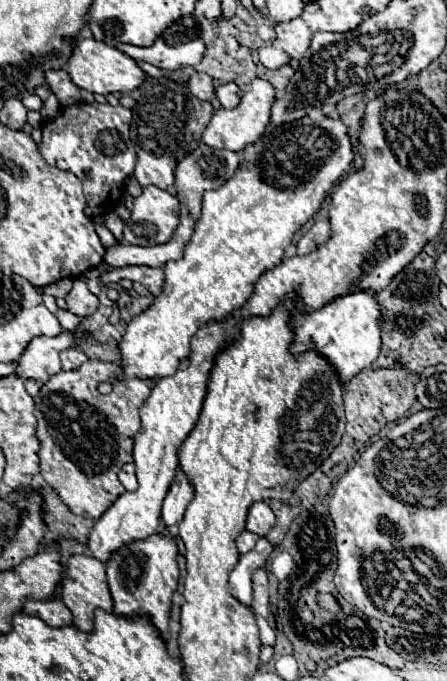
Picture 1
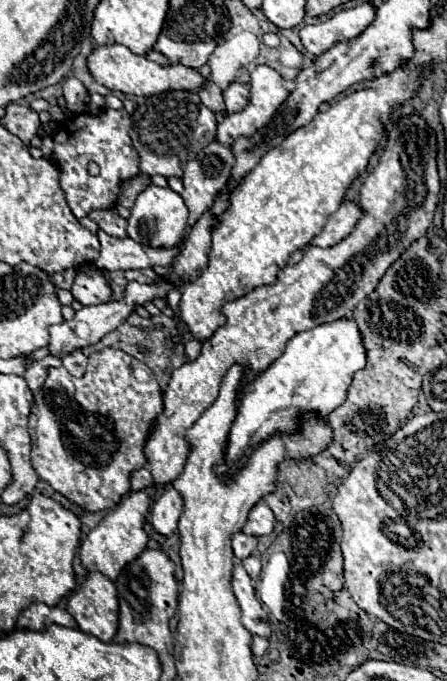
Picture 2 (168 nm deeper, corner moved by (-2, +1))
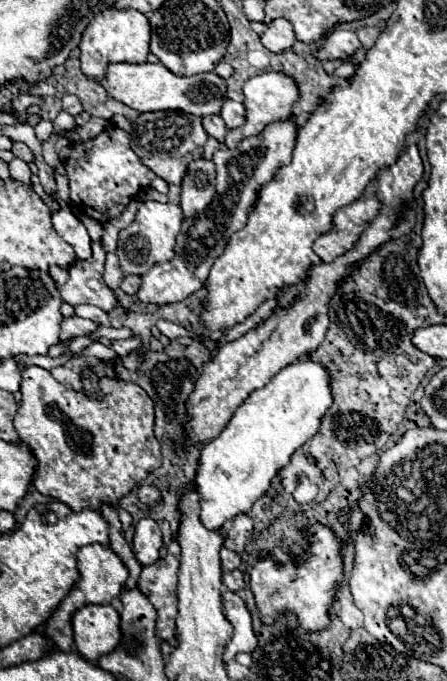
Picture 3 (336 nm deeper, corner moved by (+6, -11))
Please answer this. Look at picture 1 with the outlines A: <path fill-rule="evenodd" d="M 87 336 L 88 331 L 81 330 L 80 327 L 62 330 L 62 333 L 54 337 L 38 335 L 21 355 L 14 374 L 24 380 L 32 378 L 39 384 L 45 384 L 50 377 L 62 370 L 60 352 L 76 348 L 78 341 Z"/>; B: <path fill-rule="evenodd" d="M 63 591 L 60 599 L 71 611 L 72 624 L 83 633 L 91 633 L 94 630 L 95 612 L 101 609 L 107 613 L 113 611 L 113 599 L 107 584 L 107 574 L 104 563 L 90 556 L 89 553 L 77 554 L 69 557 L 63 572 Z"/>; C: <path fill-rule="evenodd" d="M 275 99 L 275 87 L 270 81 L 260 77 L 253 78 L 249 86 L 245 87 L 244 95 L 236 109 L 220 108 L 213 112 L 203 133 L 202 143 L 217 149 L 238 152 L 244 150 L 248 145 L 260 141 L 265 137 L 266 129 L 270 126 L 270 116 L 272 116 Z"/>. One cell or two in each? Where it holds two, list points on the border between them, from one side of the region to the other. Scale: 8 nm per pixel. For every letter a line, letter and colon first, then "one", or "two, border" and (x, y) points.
A: one
B: one
C: one

